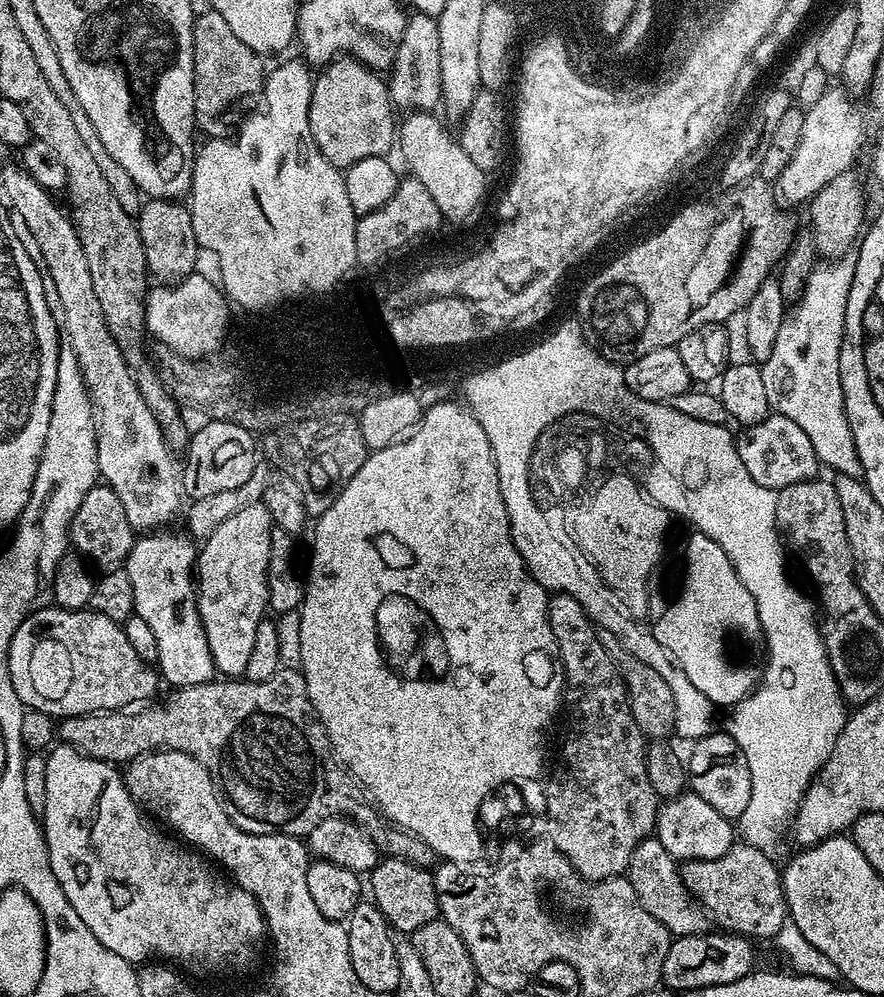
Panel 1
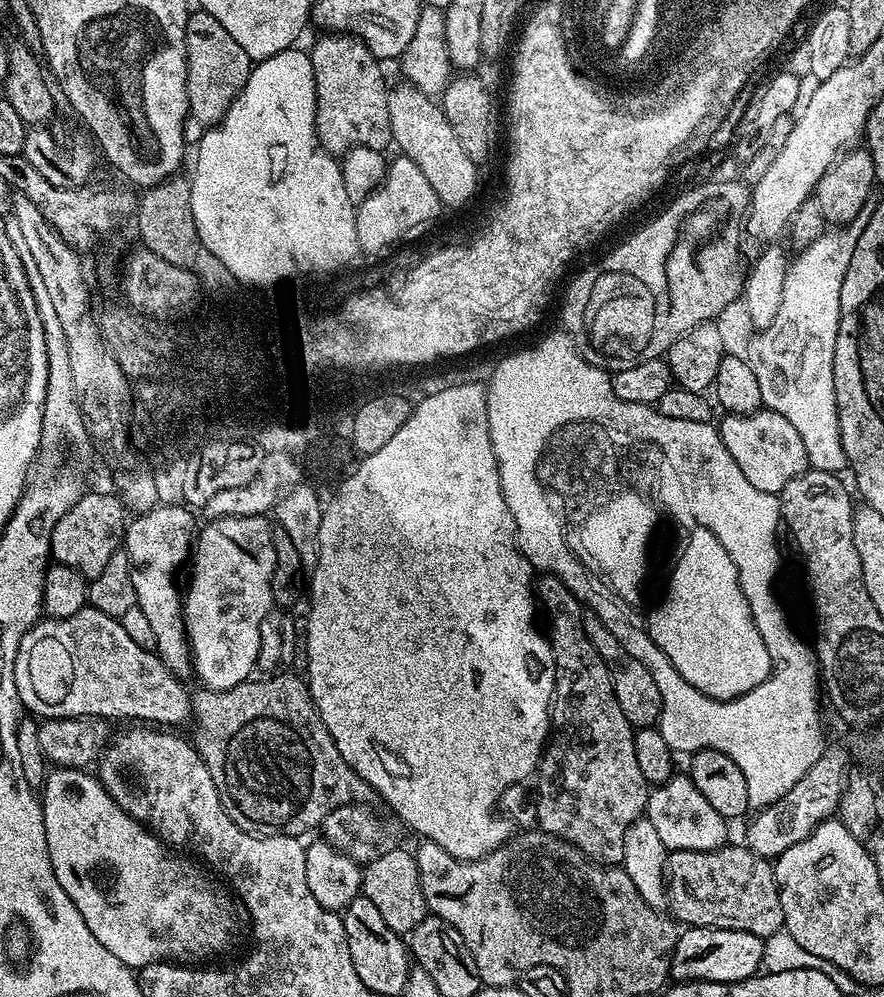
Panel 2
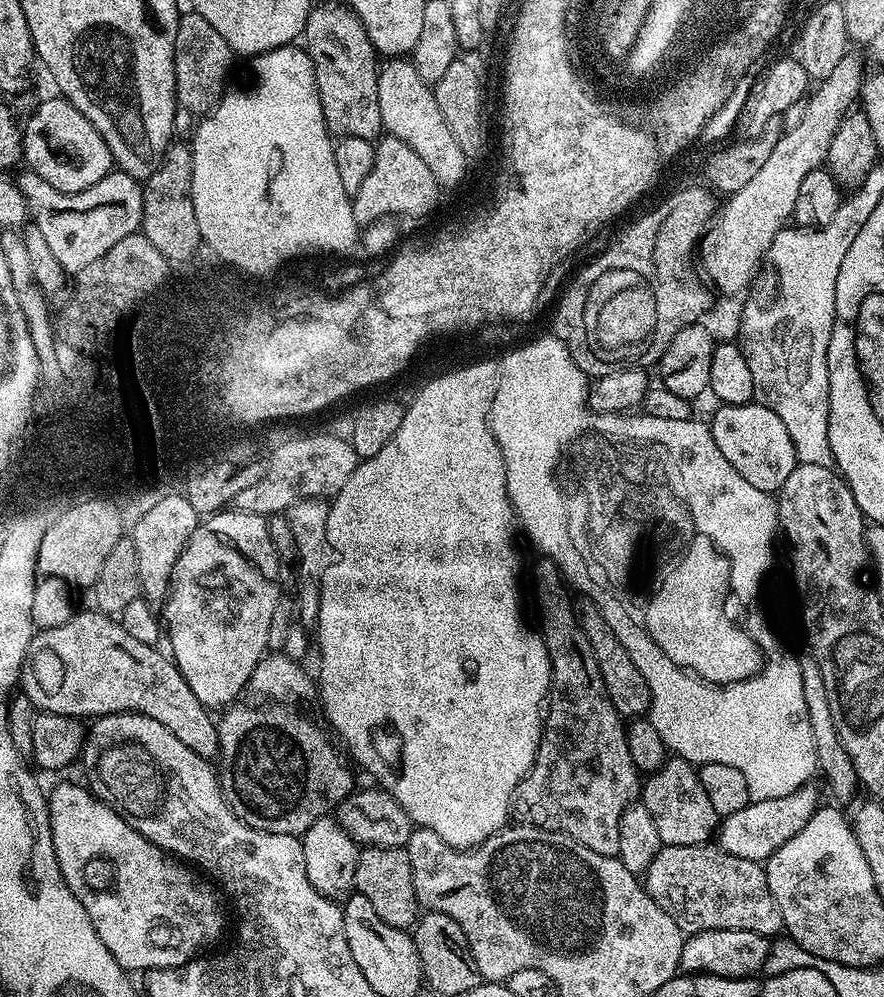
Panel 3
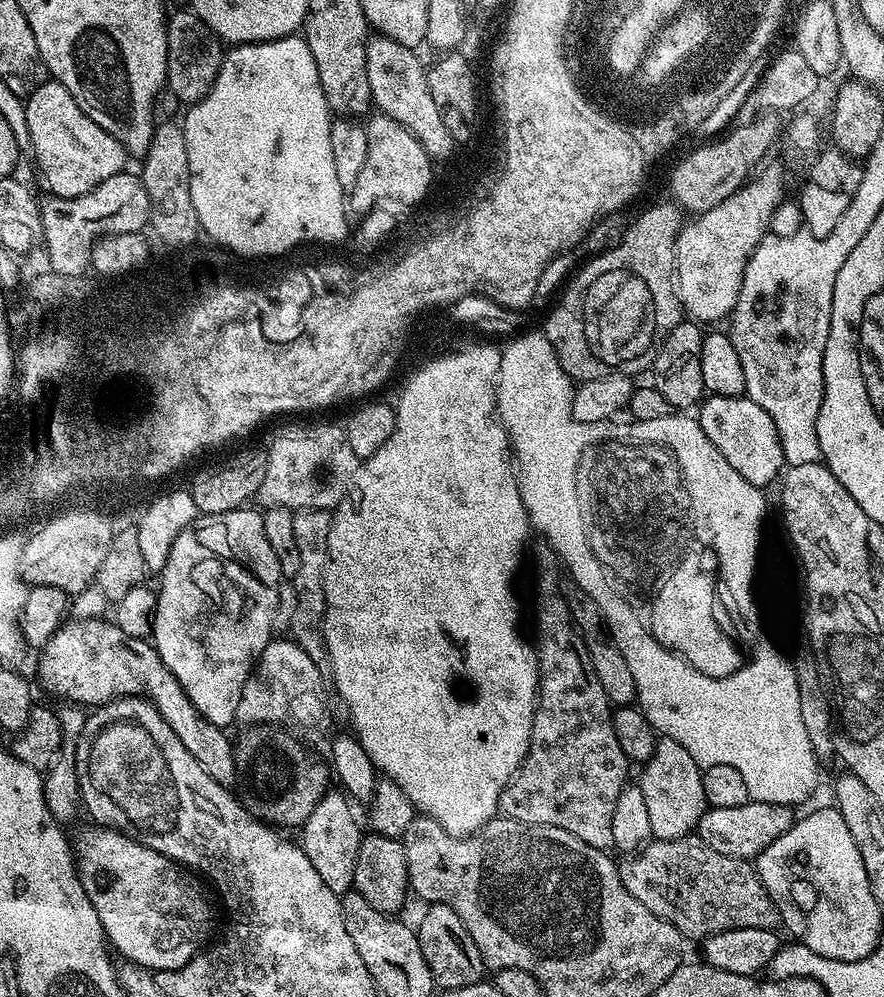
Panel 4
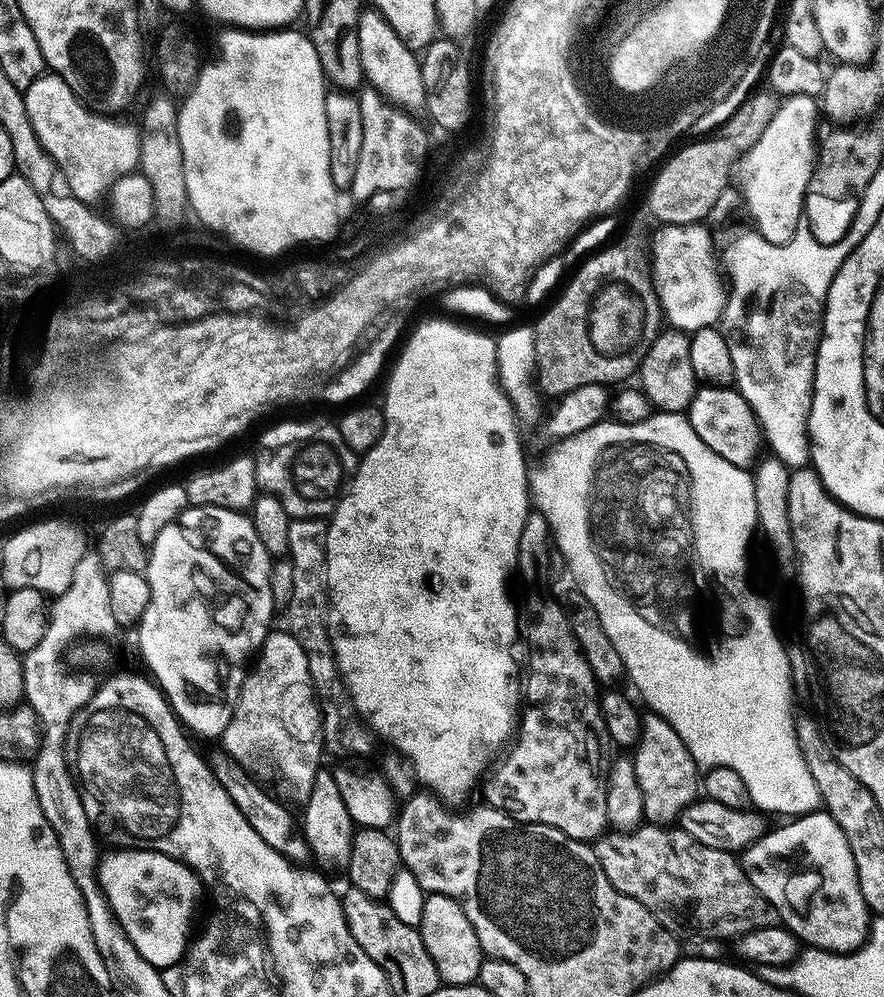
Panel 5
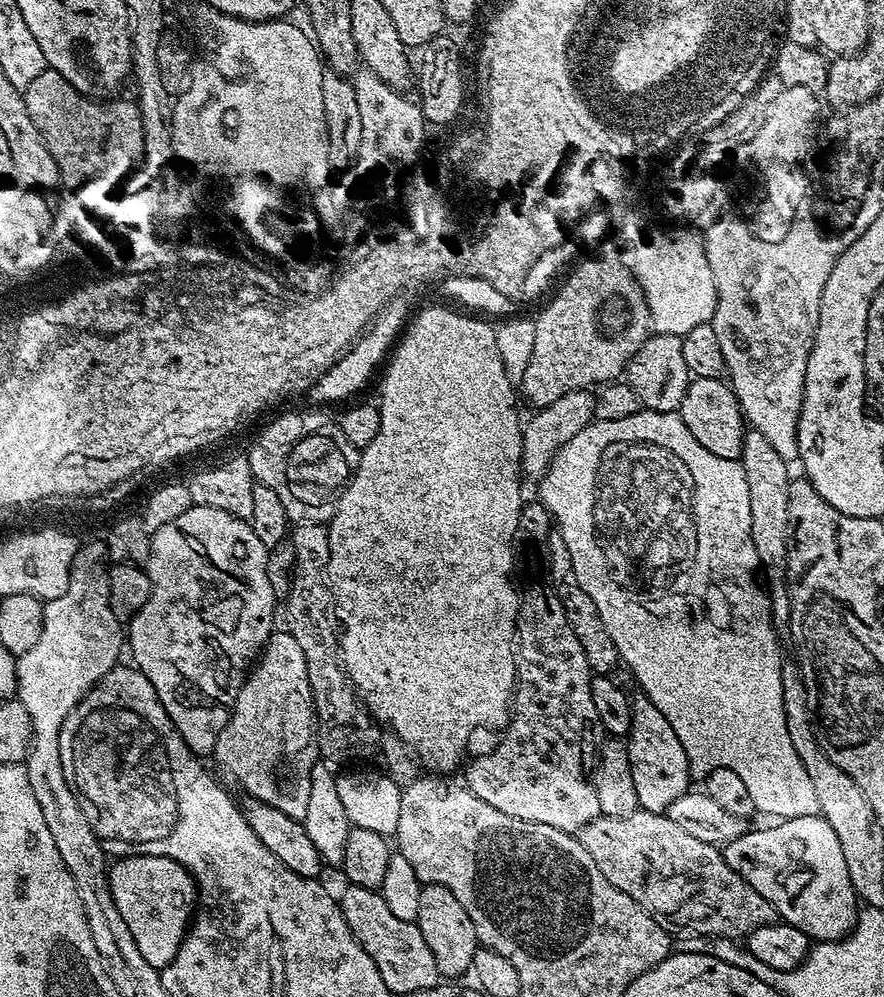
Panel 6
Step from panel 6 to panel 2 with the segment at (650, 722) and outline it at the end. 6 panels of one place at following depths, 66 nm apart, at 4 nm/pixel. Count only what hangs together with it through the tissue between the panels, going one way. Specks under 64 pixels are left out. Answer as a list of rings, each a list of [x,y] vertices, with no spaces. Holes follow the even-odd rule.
[[[674,774],[666,783],[653,787],[648,793],[646,819],[654,826],[658,838],[665,848],[678,850],[702,850],[709,852],[715,848],[723,848],[729,843],[729,821],[724,819],[706,798],[702,798],[702,790],[694,786],[691,775]]]

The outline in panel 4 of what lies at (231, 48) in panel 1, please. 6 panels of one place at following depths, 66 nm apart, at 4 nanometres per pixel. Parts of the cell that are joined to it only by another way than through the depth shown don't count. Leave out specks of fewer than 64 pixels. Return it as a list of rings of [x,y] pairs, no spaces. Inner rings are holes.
[[[191,10],[176,12],[167,17],[168,33],[166,34],[166,74],[167,91],[173,92],[184,106],[197,104],[210,91],[218,74],[220,63],[224,61],[225,49],[219,36],[215,36],[199,16]]]

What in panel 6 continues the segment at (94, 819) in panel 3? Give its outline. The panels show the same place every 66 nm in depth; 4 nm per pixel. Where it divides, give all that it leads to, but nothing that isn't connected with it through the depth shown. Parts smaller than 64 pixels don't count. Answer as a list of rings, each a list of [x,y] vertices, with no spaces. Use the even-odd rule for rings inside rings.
[[[126,856],[107,869],[108,889],[112,892],[114,906],[122,914],[122,922],[134,934],[142,958],[150,966],[162,969],[178,954],[180,944],[190,927],[194,909],[198,904],[198,889],[182,865],[168,856]]]

